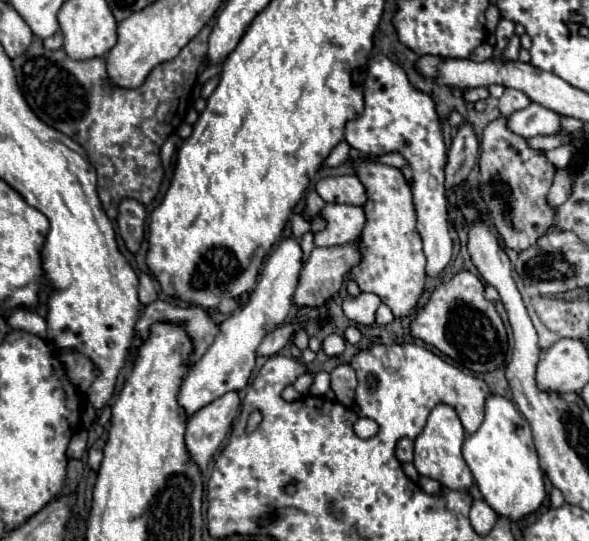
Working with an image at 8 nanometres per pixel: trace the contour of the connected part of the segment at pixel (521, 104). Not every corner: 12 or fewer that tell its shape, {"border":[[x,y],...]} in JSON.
{"border":[[508,87],[500,97],[502,115],[528,107],[526,93]]}

